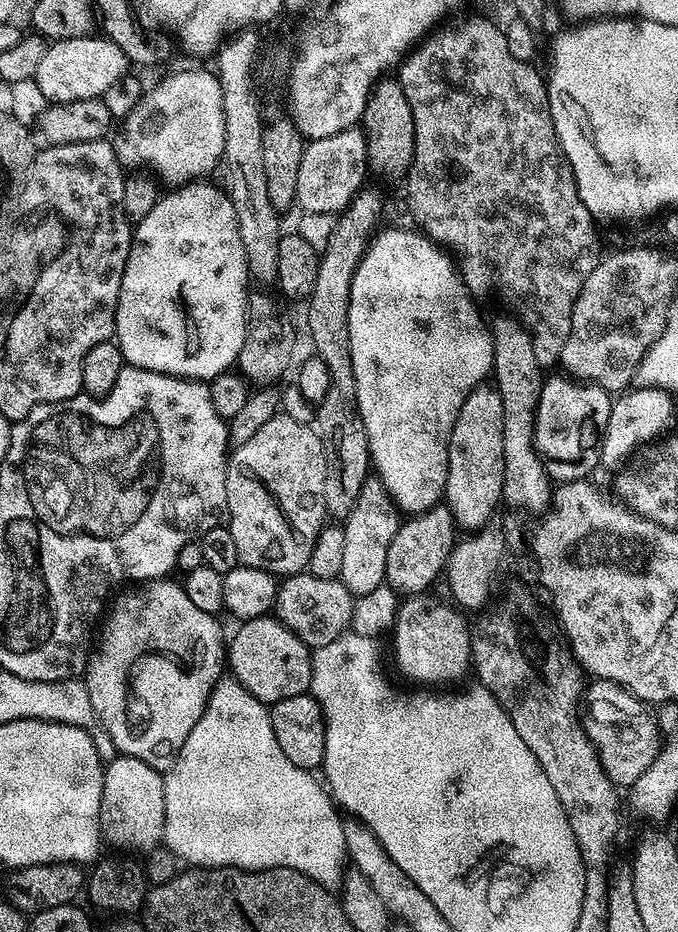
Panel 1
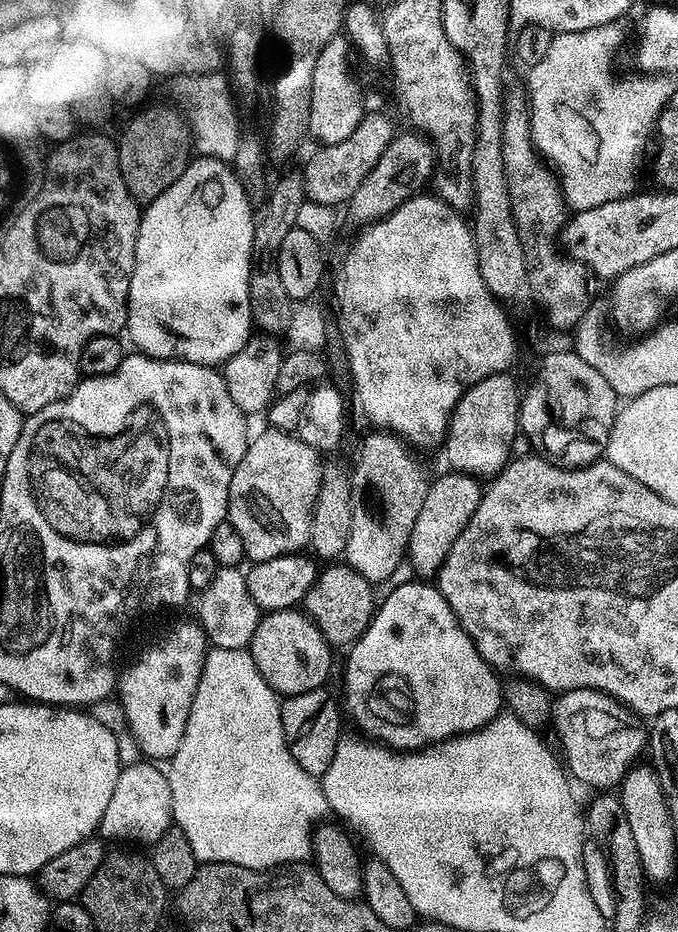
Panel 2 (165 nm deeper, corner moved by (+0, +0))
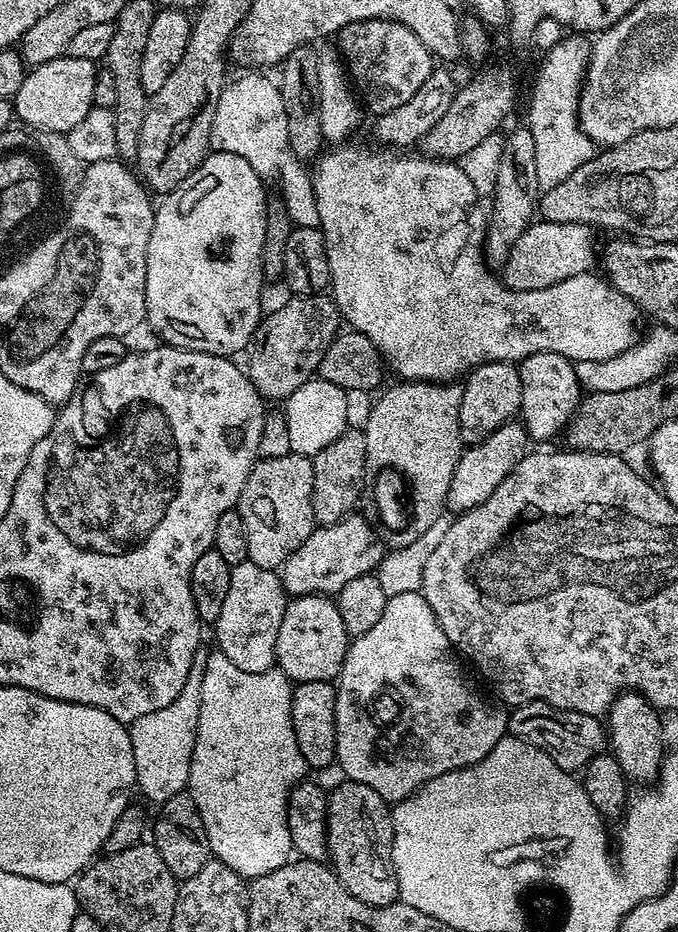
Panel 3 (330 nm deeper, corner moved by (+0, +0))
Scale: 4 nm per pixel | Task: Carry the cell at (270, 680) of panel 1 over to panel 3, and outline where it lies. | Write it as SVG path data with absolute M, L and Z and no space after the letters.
M297 596L289 599L282 626L278 626L275 667L293 685L302 682L332 682L339 677L350 637L342 626L335 599L327 596Z

